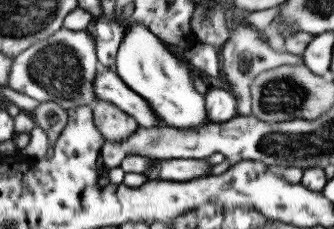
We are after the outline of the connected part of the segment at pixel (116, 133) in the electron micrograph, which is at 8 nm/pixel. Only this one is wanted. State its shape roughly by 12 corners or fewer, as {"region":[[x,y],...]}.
{"region":[[95,101],[93,123],[104,141],[124,141],[135,120],[109,101]]}

